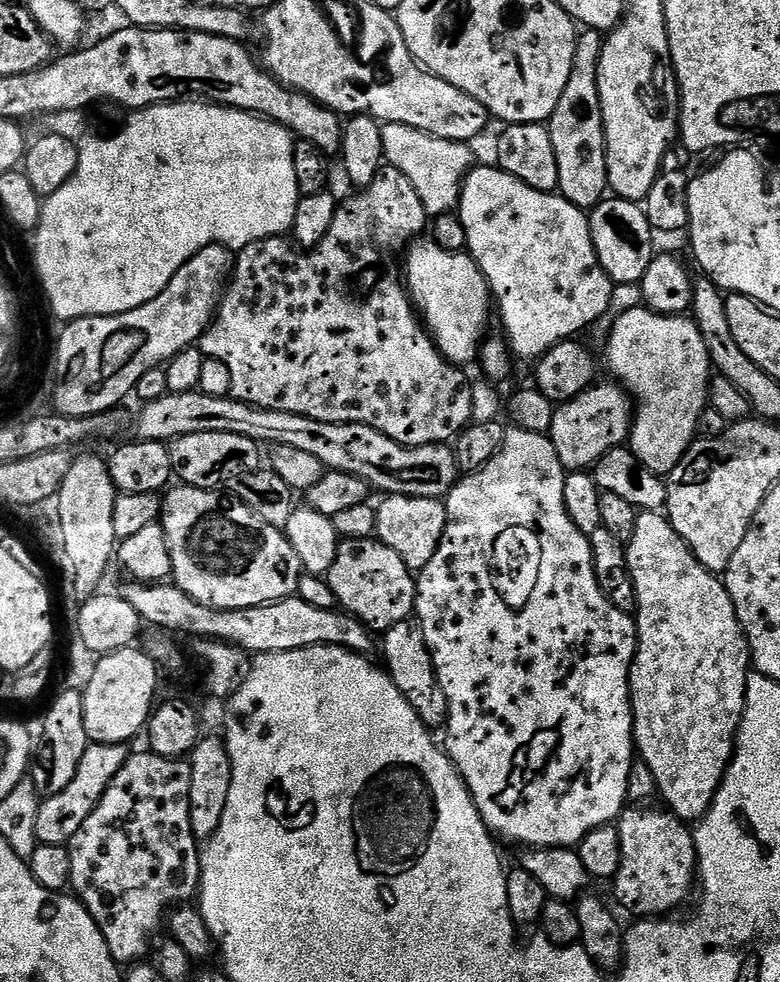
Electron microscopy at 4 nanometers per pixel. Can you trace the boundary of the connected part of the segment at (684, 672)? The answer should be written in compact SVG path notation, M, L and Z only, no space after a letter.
M640 512L636 517L634 534L626 541L628 549L628 569L634 582L636 591L636 607L634 619L636 622L636 657L632 659L632 673L628 676L628 691L632 698L632 735L634 748L639 759L650 766L656 779L656 790L659 799L664 799L667 811L672 812L679 820L685 822L699 822L708 815L710 806L716 797L720 783L728 772L728 765L732 762L732 754L736 751L736 732L740 729L740 719L746 704L746 690L750 675L750 657L748 655L748 640L744 637L742 626L736 617L734 602L726 590L723 579L717 573L708 572L694 558L694 554L686 546L686 542L674 530L667 515L659 512Z

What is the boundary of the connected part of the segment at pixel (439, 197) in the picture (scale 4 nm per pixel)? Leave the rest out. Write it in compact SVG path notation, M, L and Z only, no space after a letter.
M384 124L380 129L380 147L382 156L391 167L398 169L406 178L410 178L410 186L418 190L418 198L422 198L422 206L428 211L429 217L436 218L443 212L448 212L460 203L460 188L464 185L464 178L473 167L472 152L463 140L443 140L437 136L426 134L422 130L414 130L414 126L401 124Z

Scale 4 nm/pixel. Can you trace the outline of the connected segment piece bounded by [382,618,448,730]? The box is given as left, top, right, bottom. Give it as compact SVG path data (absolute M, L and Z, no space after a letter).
M415 619L394 622L383 632L384 661L389 678L398 686L402 698L410 702L410 706L418 714L418 718L429 730L443 729L448 723L448 699L440 688L436 671L432 665L432 651L426 646L424 632Z

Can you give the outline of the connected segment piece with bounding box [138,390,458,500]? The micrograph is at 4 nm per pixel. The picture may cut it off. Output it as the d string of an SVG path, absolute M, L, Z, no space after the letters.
M202 391L174 392L158 398L154 402L144 404L140 412L141 440L159 440L171 442L178 436L186 434L238 434L242 438L250 438L261 446L295 446L297 450L311 454L322 462L325 469L333 472L354 474L368 483L369 489L380 491L389 496L413 496L414 498L447 497L448 491L455 486L458 479L455 451L447 443L427 444L426 446L406 446L386 438L378 430L365 424L339 424L338 422L318 422L314 418L306 418L302 414L290 414L284 410L256 408L241 400L233 400L231 395L211 396Z

